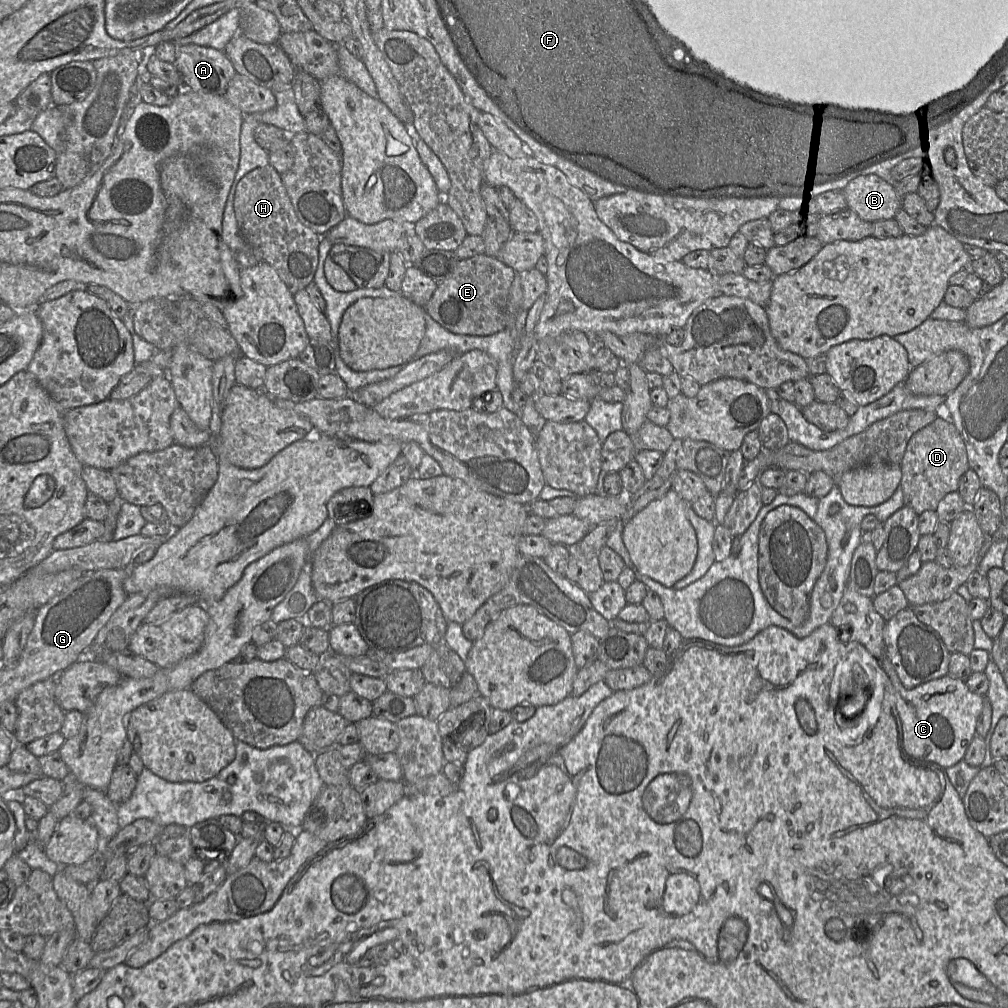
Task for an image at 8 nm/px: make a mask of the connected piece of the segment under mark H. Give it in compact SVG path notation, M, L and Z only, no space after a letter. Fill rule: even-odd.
M271 165L250 171L238 182L234 210L240 234L258 262L266 262L275 269L292 294L313 282L321 236L298 220L281 176Z

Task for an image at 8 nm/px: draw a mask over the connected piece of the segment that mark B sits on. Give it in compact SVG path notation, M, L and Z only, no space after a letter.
M877 175L853 179L843 193L848 209L869 223L892 220L902 208L896 189Z

